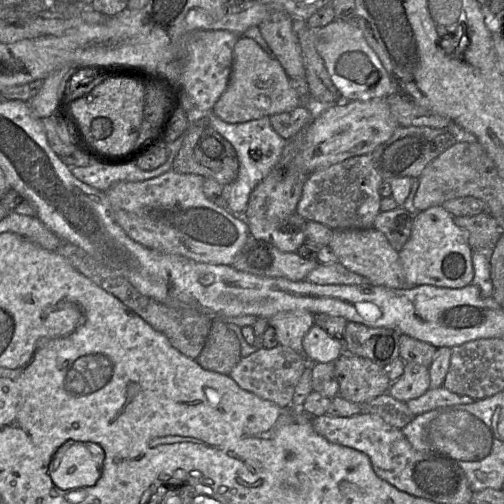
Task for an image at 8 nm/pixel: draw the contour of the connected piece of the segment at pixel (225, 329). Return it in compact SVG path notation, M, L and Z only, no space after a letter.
M213 319L196 362L205 370L229 375L241 358L240 342L234 331L222 319Z

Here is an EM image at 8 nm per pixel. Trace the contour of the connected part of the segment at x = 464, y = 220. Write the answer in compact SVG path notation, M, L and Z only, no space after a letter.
M488 213L474 216L455 216L454 222L468 232L468 243L473 251L493 250L503 234L497 220Z

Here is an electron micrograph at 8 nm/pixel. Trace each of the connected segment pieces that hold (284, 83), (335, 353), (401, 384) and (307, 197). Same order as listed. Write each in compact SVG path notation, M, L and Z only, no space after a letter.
M239 36L233 49L233 63L228 85L212 111L227 123L244 123L288 112L304 103L289 83L290 77L278 60L255 41Z
M313 325L306 333L302 346L303 355L307 358L309 366L318 362L335 362L344 351L337 339L316 325Z
M406 363L403 374L392 382L389 393L393 398L408 402L422 396L430 389L429 367L415 363Z
M371 154L349 158L308 176L296 212L305 220L323 224L332 230L373 228L374 220L381 212L382 197L378 190L383 181Z

